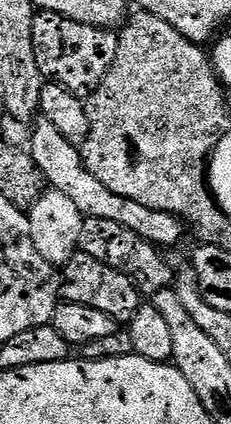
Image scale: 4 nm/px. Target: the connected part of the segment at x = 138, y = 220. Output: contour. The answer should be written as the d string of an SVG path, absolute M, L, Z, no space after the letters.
M40 117L35 120L34 126L36 128L32 131L32 144L30 144L32 159L38 165L38 169L42 169L47 186L51 190L61 191L66 197L70 197L70 200L74 201L85 217L103 217L106 221L118 221L118 225L126 225L126 229L134 229L134 233L138 233L138 237L148 239L155 247L161 249L179 245L180 238L186 235L186 224L178 216L174 213L164 213L158 209L146 209L146 205L138 205L138 201L130 201L130 197L118 197L118 193L110 193L110 189L106 189L106 185L102 185L102 181L98 181L98 177L94 177L94 173L90 173L86 169L81 148L75 143L66 141L66 137L62 137L62 133L58 133L58 128L51 121Z

